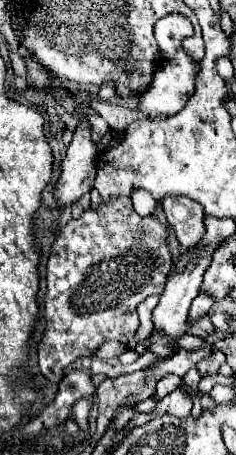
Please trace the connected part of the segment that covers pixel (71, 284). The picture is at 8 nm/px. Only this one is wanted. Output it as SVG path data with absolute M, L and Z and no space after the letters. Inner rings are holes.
M111 198L109 202L101 202L97 208L85 210L79 218L71 218L59 230L47 262L47 294L43 312L45 332L37 348L39 370L49 382L57 384L71 362L83 356L93 356L105 340L119 340L123 344L131 340L139 328L139 302L147 296L161 294L173 268L173 256L167 244L169 234L169 228L155 216L139 216L131 206L131 198Z

